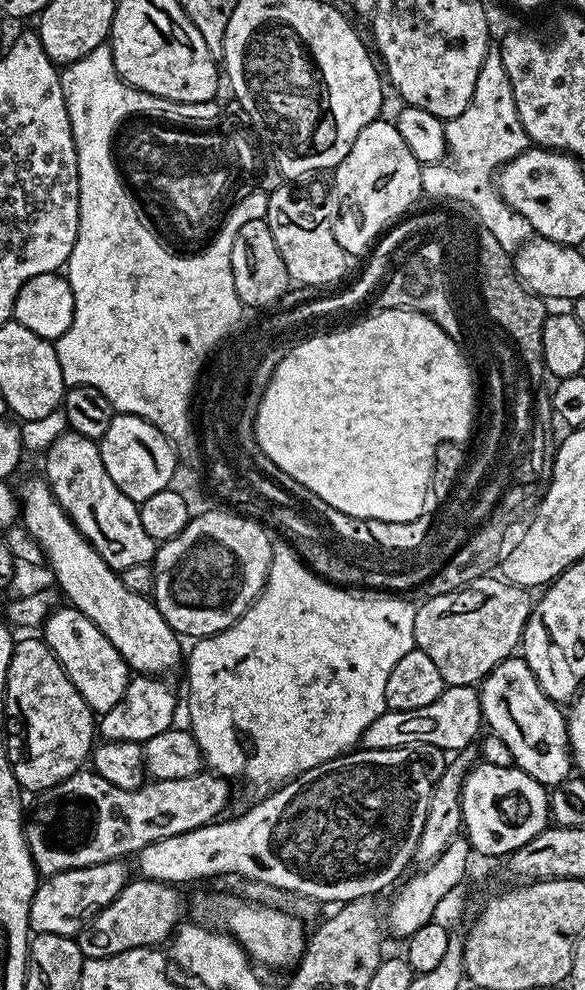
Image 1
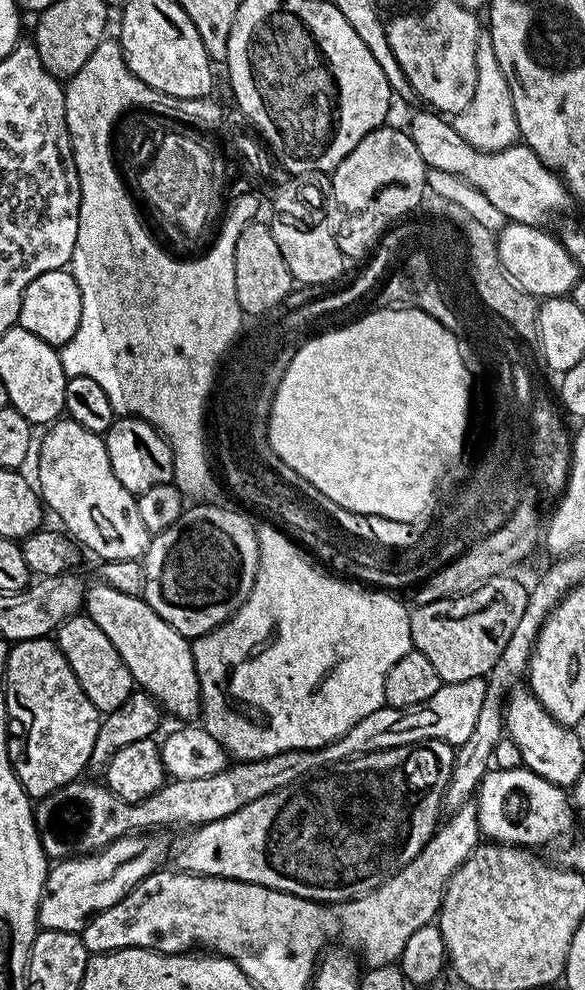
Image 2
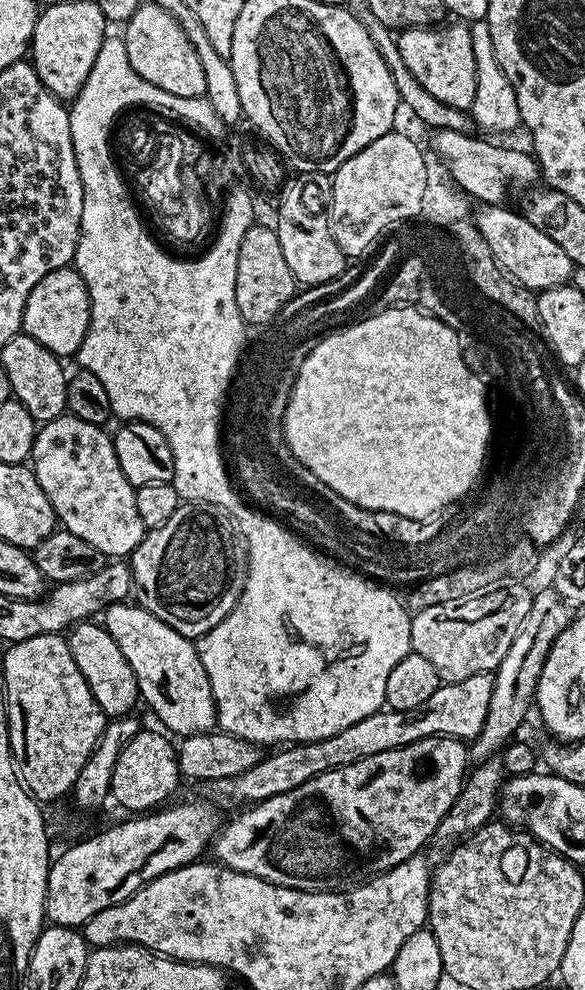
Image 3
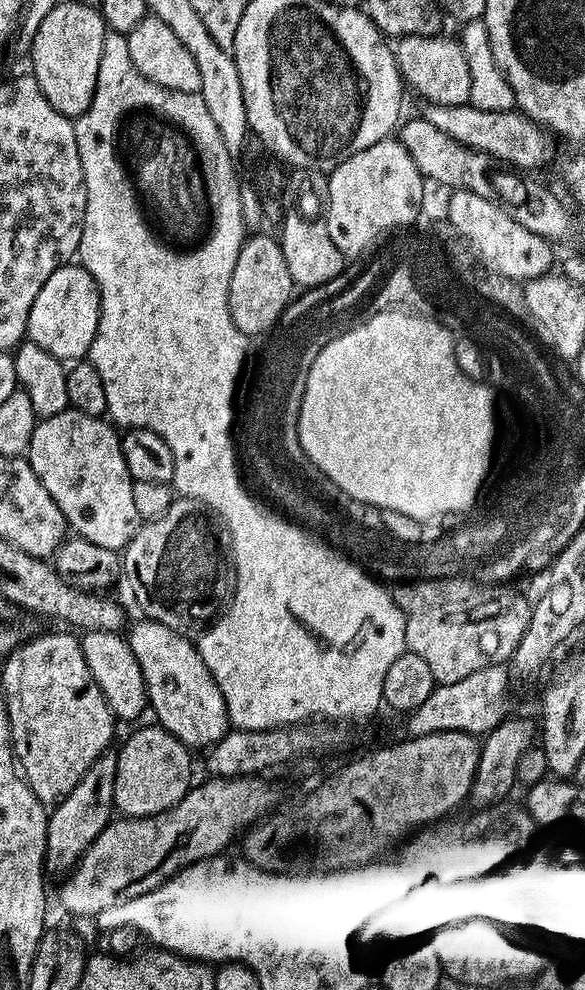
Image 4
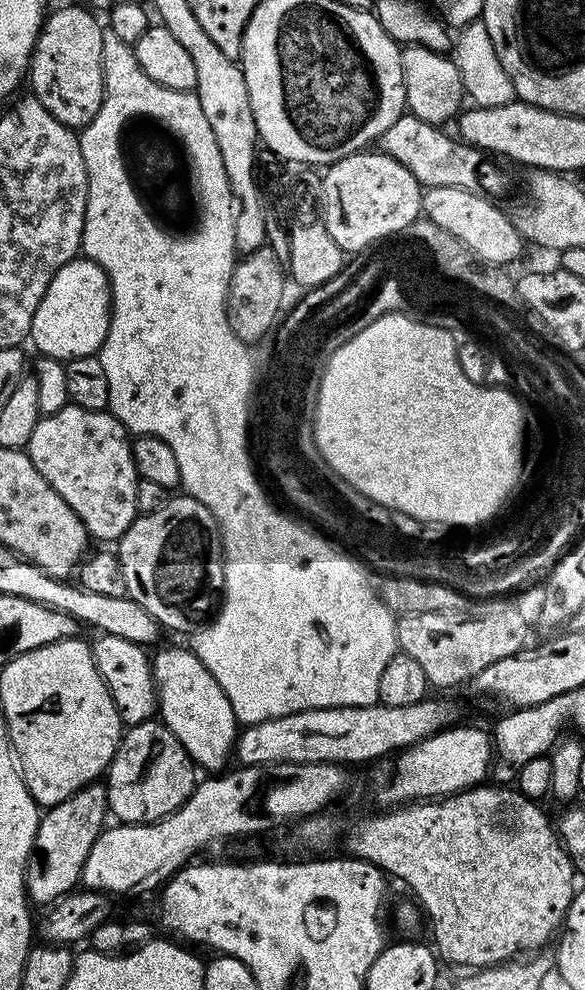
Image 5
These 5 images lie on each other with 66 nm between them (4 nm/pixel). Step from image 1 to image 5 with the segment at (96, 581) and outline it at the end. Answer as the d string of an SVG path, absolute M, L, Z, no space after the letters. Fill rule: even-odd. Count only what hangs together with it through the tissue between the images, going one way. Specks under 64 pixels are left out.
M164 648L151 657L152 676L156 679L159 719L182 742L192 763L216 774L233 755L238 735L238 721L230 706L230 698L214 682L214 674L202 666L196 653L184 648ZM185 648L185 649L184 649ZM204 767L204 768L203 768ZM221 767L221 768L220 768Z

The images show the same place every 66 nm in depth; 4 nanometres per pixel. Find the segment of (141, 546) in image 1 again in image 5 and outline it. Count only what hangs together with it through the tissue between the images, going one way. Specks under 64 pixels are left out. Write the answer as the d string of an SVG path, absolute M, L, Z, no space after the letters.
M69 402L62 410L49 416L41 415L40 421L34 426L34 434L30 434L30 442L26 449L29 458L34 462L38 474L46 478L46 482L78 514L84 523L89 537L96 540L119 541L121 536L137 518L136 510L136 467L132 453L132 440L127 428L118 422L111 411L95 412L82 410L77 404Z

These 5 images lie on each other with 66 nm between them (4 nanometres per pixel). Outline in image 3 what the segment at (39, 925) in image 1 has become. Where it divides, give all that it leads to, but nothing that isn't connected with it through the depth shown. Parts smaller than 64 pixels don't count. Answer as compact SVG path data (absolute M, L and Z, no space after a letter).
M207 799L204 800L192 800L189 804L173 803L171 806L164 806L147 814L133 815L128 818L132 820L124 820L121 824L90 837L89 840L80 840L73 848L66 849L57 860L55 857L48 869L48 889L44 899L47 923L77 930L83 929L84 923L94 918L98 910L106 910L110 906L126 902L126 898L142 890L142 886L146 886L151 880L170 870L197 863L207 848L209 851L210 845L222 828L221 813L216 805Z

